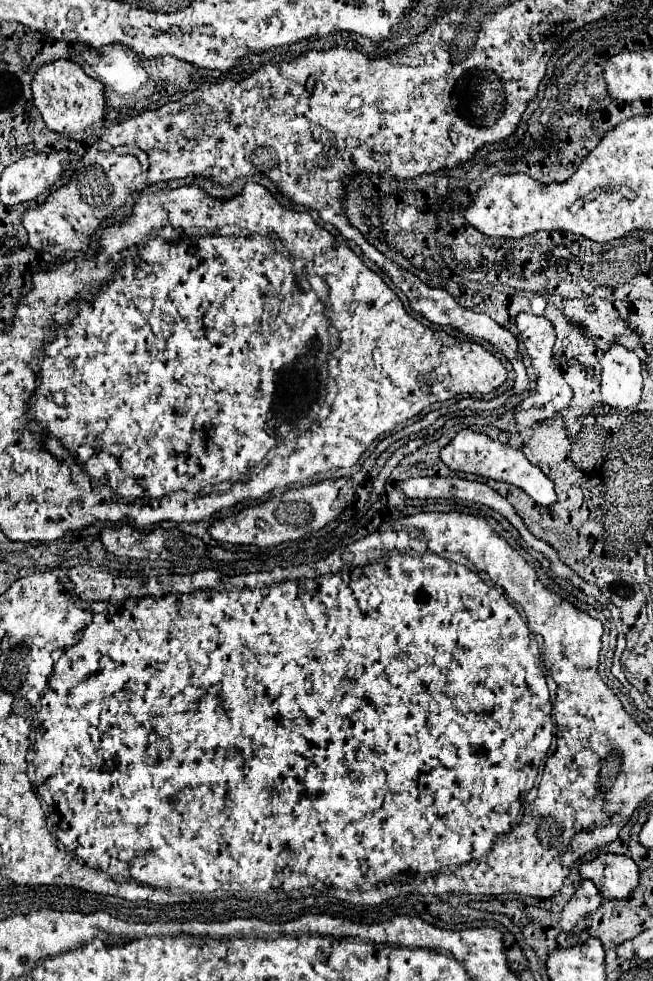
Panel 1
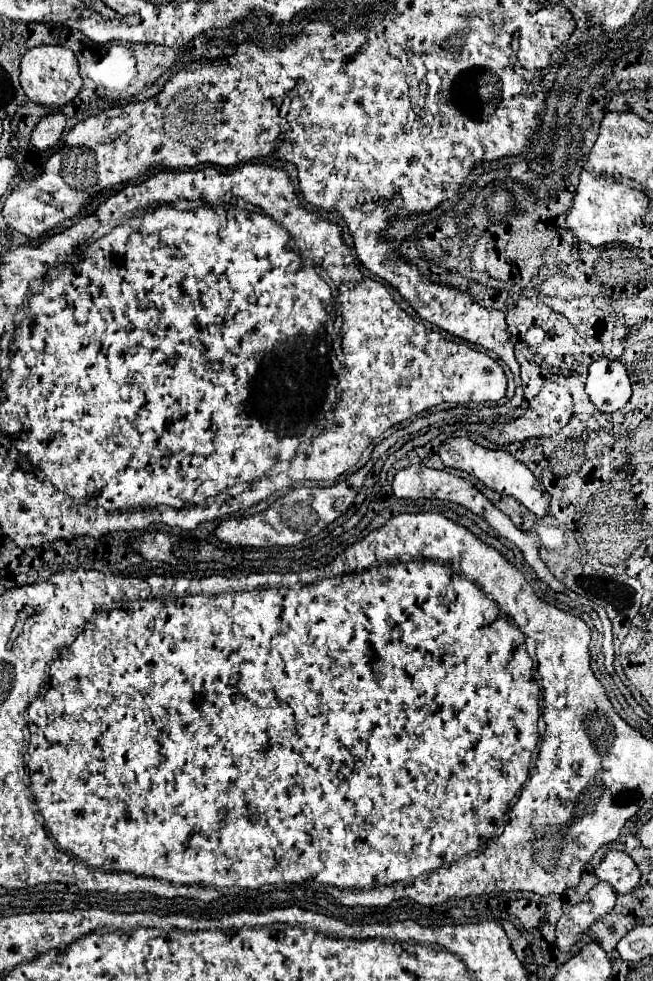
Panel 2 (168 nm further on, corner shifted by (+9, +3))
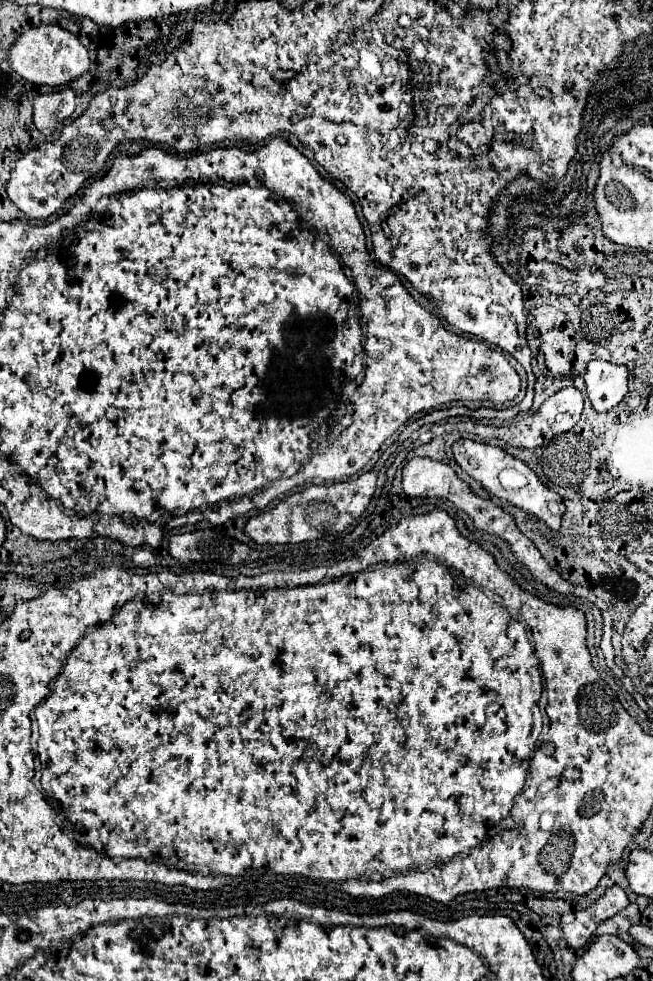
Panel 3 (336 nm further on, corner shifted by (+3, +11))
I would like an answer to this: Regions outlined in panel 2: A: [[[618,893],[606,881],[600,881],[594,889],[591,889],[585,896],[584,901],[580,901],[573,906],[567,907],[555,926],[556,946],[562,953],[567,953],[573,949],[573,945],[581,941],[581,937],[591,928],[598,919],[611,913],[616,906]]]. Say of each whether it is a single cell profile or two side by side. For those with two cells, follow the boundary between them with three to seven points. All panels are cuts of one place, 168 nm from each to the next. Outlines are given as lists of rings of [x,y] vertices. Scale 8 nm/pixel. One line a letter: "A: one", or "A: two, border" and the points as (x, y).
A: one

